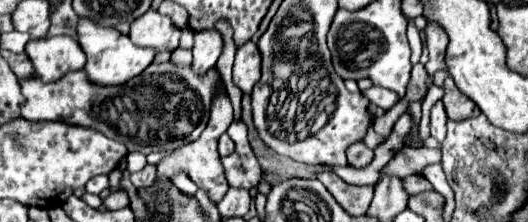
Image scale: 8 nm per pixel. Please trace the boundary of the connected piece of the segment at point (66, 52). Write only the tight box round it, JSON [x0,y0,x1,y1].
[26,36,86,82]

